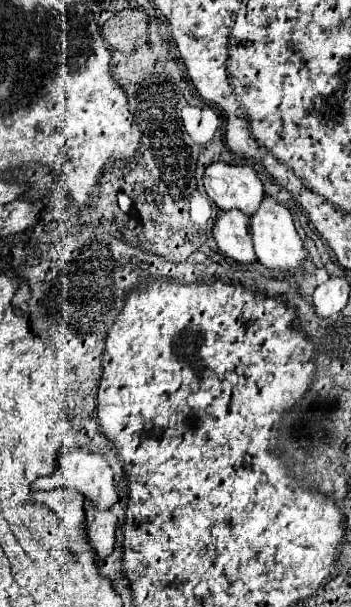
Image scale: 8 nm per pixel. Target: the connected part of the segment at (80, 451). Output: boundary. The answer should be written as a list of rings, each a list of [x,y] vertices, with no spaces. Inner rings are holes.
[[[62,446],[60,452],[58,452],[54,472],[46,478],[38,478],[36,484],[34,484],[34,490],[54,490],[58,486],[68,486],[68,488],[74,488],[74,490],[82,492],[84,498],[98,508],[110,508],[118,498],[118,494],[114,490],[114,470],[112,470],[112,466],[106,462],[104,456],[100,456],[96,452],[90,452],[84,446]]]

